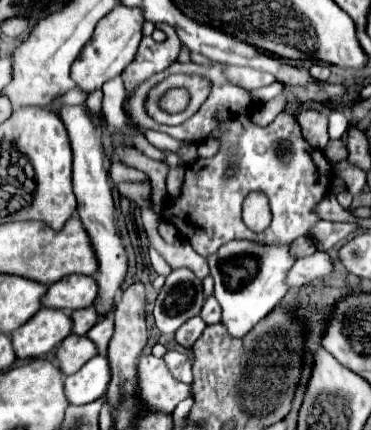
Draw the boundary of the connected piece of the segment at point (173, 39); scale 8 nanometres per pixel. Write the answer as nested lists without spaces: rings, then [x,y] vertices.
[[[156,23],[155,26],[165,32],[168,38],[166,38],[166,42],[154,42],[150,36],[142,38],[136,58],[122,72],[126,90],[136,88],[140,82],[150,78],[154,72],[168,68],[178,58],[182,44],[180,44],[174,28],[166,23]]]

